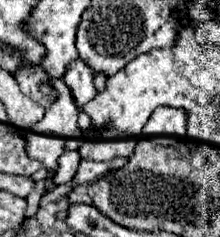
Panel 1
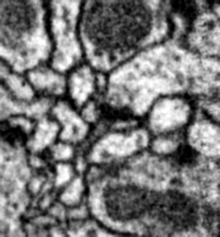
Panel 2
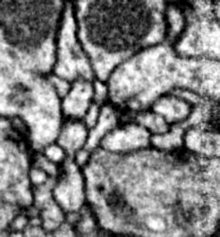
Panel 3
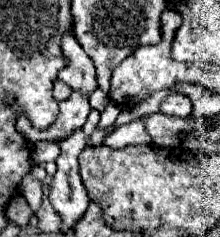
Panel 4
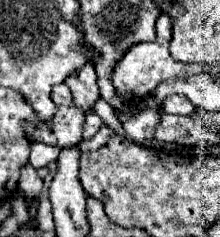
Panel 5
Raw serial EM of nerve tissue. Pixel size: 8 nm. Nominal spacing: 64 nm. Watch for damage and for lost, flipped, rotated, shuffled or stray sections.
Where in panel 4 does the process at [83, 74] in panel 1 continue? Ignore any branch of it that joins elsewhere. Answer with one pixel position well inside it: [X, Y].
[72, 117]

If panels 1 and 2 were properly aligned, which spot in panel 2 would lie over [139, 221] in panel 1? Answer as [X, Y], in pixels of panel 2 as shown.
[137, 229]

